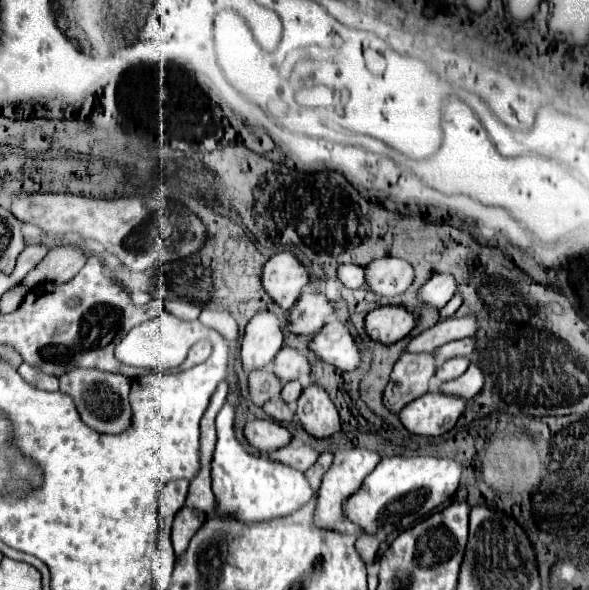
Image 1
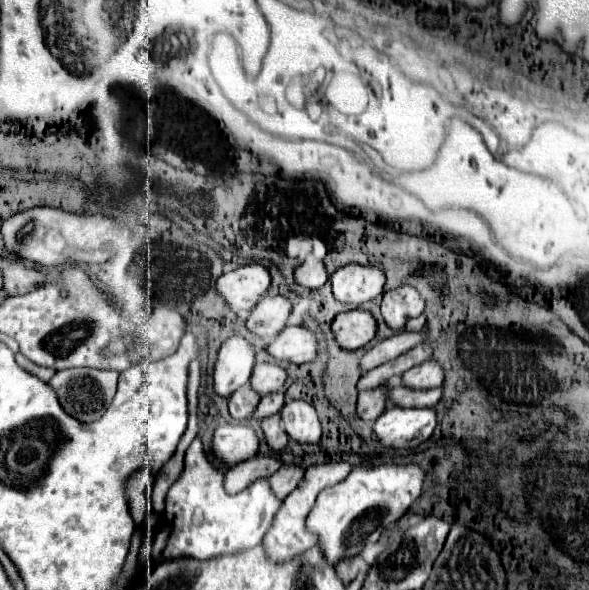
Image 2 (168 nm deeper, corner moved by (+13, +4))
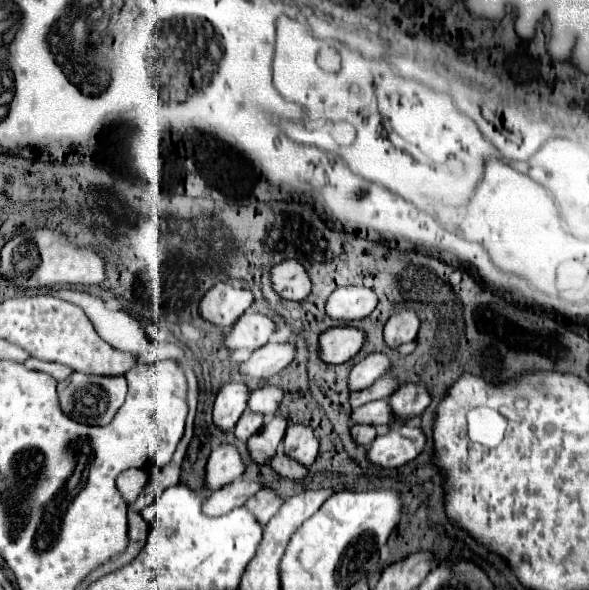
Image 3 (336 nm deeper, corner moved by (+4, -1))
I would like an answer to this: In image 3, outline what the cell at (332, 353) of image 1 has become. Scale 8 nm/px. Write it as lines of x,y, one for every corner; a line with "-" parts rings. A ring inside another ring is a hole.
266,343
256,349
250,359
236,367
236,373
252,379
268,379
280,373
294,357
294,347
290,343

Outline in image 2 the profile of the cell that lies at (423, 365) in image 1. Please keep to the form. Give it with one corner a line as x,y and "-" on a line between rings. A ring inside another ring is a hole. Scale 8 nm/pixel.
379,384
375,388
369,390
361,390
359,392
359,402
357,402
357,414
365,420
365,422
375,422
377,416
381,416
381,412
385,410
387,398
389,398
389,388
391,384

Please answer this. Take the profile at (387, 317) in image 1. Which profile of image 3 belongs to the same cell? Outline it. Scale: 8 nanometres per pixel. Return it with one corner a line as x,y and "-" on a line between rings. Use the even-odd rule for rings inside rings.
334,327
318,337
318,353
324,363
338,365
352,359
364,345
364,333
352,327

